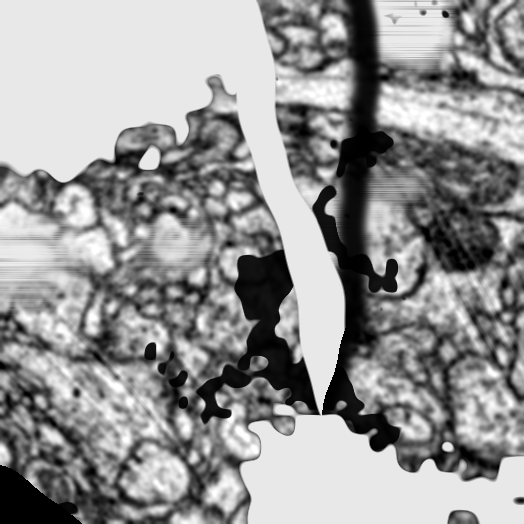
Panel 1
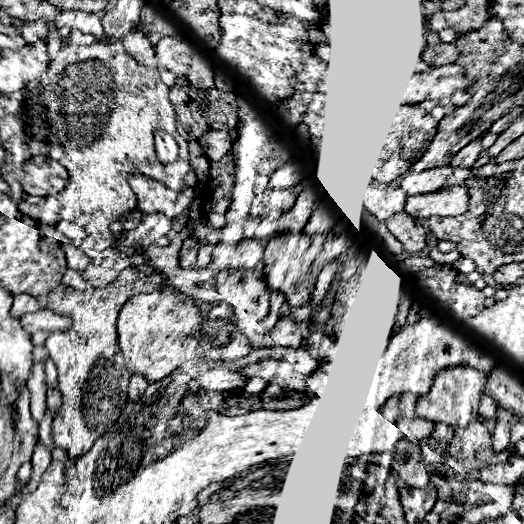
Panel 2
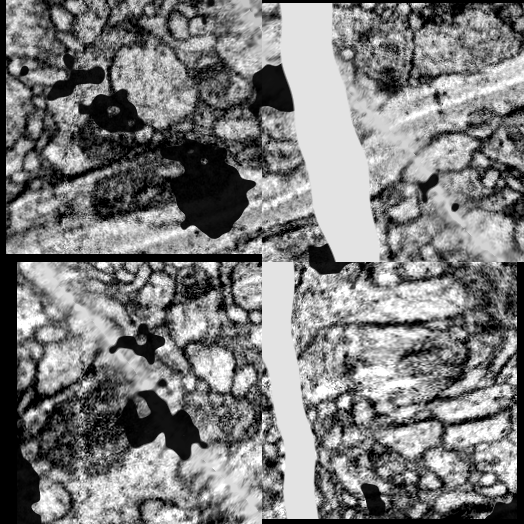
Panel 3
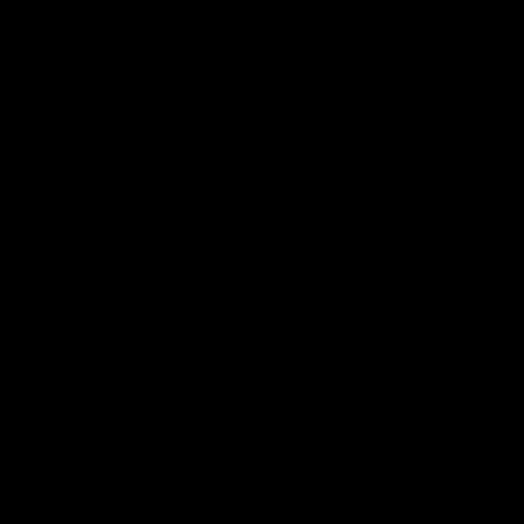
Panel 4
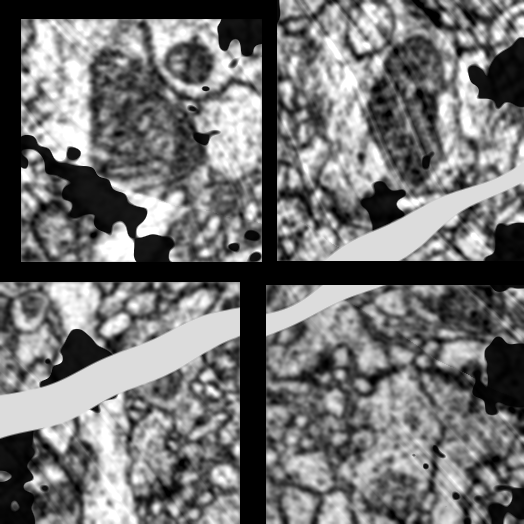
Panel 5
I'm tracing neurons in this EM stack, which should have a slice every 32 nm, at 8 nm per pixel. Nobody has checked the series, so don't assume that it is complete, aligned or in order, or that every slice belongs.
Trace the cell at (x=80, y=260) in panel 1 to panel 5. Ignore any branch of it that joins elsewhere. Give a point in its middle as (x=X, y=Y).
(x=310, y=472)

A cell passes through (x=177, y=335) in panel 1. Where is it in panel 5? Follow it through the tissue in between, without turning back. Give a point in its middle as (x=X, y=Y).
(x=399, y=355)

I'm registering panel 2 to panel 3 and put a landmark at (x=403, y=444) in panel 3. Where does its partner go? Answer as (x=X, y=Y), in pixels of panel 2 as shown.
(x=377, y=208)

